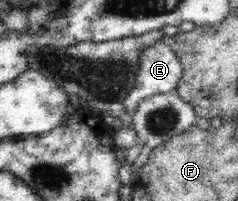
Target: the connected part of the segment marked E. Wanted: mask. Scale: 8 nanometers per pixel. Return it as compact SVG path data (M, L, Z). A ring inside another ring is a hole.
M163 38L139 56L139 72L134 87L124 100L127 114L133 116L145 98L175 91L184 73L184 65Z

